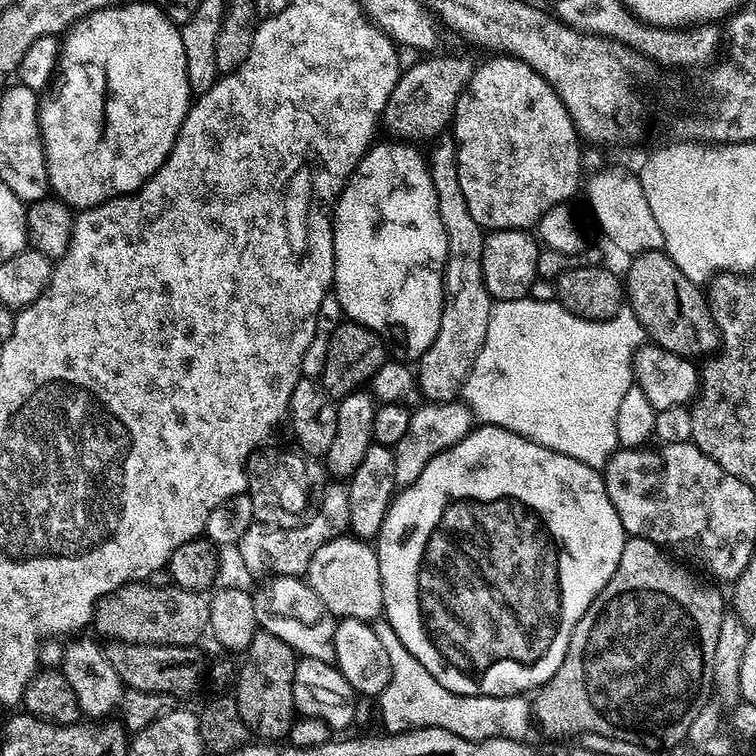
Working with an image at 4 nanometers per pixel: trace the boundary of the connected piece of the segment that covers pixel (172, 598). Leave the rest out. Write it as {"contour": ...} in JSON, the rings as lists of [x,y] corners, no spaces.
{"contour":[[[133,582],[123,584],[118,590],[106,594],[96,604],[92,612],[91,627],[96,628],[97,637],[105,636],[106,641],[115,642],[117,645],[126,644],[171,644],[173,646],[192,646],[196,639],[205,634],[208,625],[209,601],[199,592],[182,590],[175,586],[159,588],[156,582]]]}

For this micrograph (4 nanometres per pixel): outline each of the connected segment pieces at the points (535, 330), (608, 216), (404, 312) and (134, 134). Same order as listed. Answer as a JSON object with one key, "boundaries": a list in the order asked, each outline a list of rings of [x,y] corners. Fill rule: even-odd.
{"boundaries":[[[[525,298],[522,300],[495,301],[490,310],[490,322],[486,326],[486,342],[482,346],[482,350],[478,350],[478,354],[474,358],[474,366],[468,375],[468,381],[464,384],[463,403],[467,404],[473,417],[481,425],[493,424],[499,428],[517,432],[518,435],[534,441],[535,444],[546,446],[558,454],[566,454],[591,468],[603,470],[608,465],[608,460],[612,457],[613,452],[617,451],[618,448],[614,421],[616,421],[618,406],[622,402],[626,390],[634,387],[632,357],[636,355],[637,350],[639,350],[641,344],[645,343],[645,340],[644,328],[630,310],[621,310],[613,320],[583,320],[574,314],[570,314],[556,300],[536,301]]],[[[609,165],[596,170],[589,177],[591,177],[589,182],[588,179],[586,182],[586,188],[588,184],[588,202],[601,230],[604,232],[602,233],[603,237],[615,242],[621,249],[632,255],[661,251],[665,244],[665,234],[650,213],[649,202],[646,201],[645,191],[642,190],[639,177],[633,171],[630,173],[624,168],[609,167]]],[[[388,142],[392,144],[380,144],[369,147],[368,151],[358,162],[358,166],[352,172],[347,184],[340,192],[340,197],[334,205],[334,215],[332,216],[332,241],[334,242],[334,274],[332,282],[334,294],[340,303],[341,313],[351,323],[361,324],[376,332],[378,335],[392,340],[396,344],[401,344],[400,352],[405,361],[416,362],[423,356],[425,348],[433,342],[440,329],[440,319],[444,309],[444,266],[448,263],[448,235],[442,226],[442,218],[438,214],[438,198],[434,194],[434,182],[428,173],[427,159],[420,156],[419,147],[408,142]]],[[[116,2],[111,8],[99,8],[97,12],[83,16],[68,29],[63,37],[62,43],[59,45],[59,60],[56,64],[55,75],[38,100],[40,137],[44,143],[48,187],[51,195],[73,210],[83,210],[96,208],[99,204],[105,204],[107,200],[112,200],[115,196],[126,196],[130,192],[137,192],[160,169],[162,162],[166,162],[166,158],[176,141],[176,135],[180,133],[180,127],[186,118],[189,107],[190,93],[186,78],[186,50],[182,50],[180,29],[160,9],[159,3],[120,4],[120,2]]]]}

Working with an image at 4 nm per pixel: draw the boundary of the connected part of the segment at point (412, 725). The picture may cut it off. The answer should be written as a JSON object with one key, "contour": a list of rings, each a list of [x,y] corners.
{"contour":[[[377,619],[373,628],[390,659],[391,680],[378,697],[383,729],[389,735],[412,732],[414,729],[442,728],[474,742],[490,739],[524,740],[527,737],[532,727],[531,701],[527,697],[454,694],[446,690],[422,662],[410,654],[388,620]]]}

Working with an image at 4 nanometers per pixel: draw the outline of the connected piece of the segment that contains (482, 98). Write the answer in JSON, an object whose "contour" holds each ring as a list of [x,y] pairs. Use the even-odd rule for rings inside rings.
{"contour":[[[503,54],[493,55],[492,60],[485,62],[481,68],[477,67],[469,76],[467,85],[460,93],[460,99],[456,102],[454,113],[454,135],[456,138],[456,153],[458,154],[458,182],[462,182],[462,198],[466,198],[466,206],[470,210],[470,218],[478,222],[478,226],[485,230],[499,230],[501,228],[519,228],[521,230],[531,229],[536,226],[544,214],[551,207],[558,207],[576,192],[576,187],[581,187],[580,172],[582,173],[582,145],[581,137],[578,135],[574,122],[566,110],[566,106],[558,98],[555,90],[548,85],[542,77],[530,66],[526,66],[521,60]]]}

